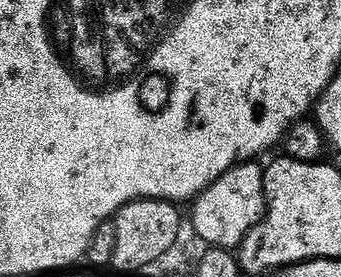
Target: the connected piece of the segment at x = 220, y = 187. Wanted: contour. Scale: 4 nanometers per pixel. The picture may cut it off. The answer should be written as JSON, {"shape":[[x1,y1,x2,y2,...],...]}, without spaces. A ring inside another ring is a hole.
{"shape":[[241,162,222,174,196,197,192,208,192,228,213,248,239,249,252,228,264,219,268,200,264,196,264,168,256,162]]}

